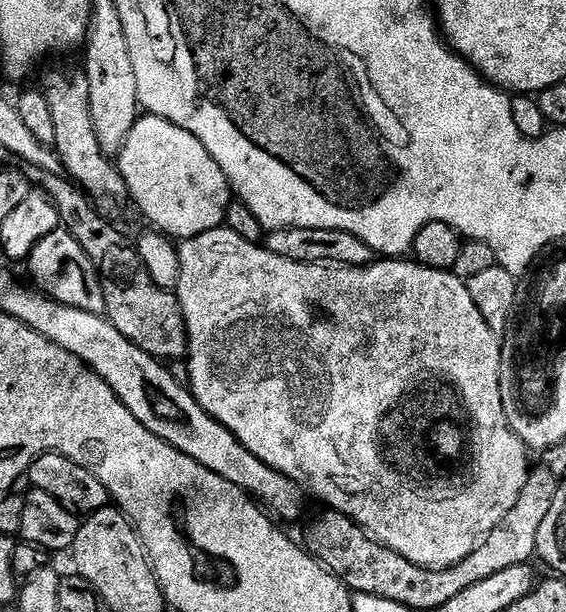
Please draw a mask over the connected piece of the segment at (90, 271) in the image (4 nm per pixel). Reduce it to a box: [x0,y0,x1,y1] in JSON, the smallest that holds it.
[27,229,105,315]

